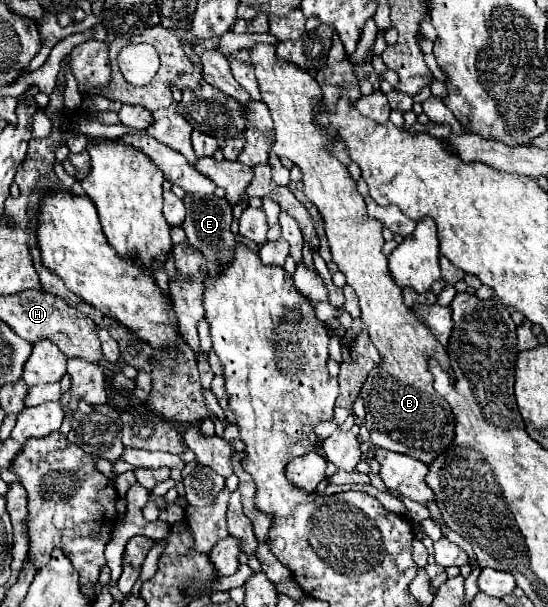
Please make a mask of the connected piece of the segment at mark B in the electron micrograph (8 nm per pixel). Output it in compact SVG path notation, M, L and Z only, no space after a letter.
M255 44L249 48L249 58L261 86L261 98L269 106L275 122L273 152L279 158L289 158L301 168L303 192L323 216L333 262L347 276L347 284L357 292L361 320L369 330L371 342L381 354L381 362L373 368L373 372L369 372L361 388L361 398L365 400L367 410L365 424L369 428L371 442L431 464L431 460L437 458L455 436L453 412L445 398L435 392L433 376L427 370L427 360L435 359L452 375L447 351L429 332L429 328L403 304L401 290L393 284L387 256L381 252L385 242L381 236L383 224L367 214L363 196L357 192L355 180L349 176L347 166L325 152L329 142L313 124L315 112L311 100L321 98L321 88L315 78L295 64L277 60L275 46L271 44Z

